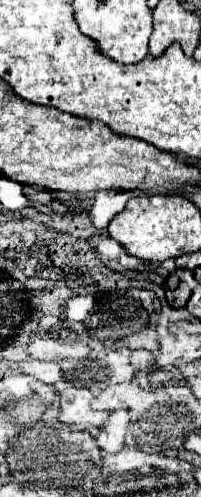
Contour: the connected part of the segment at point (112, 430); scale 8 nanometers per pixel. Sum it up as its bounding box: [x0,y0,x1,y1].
[98,411,130,453]

